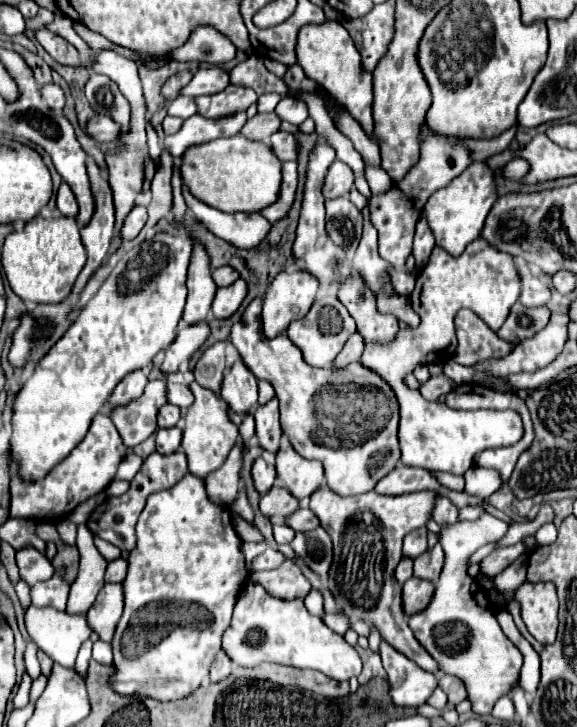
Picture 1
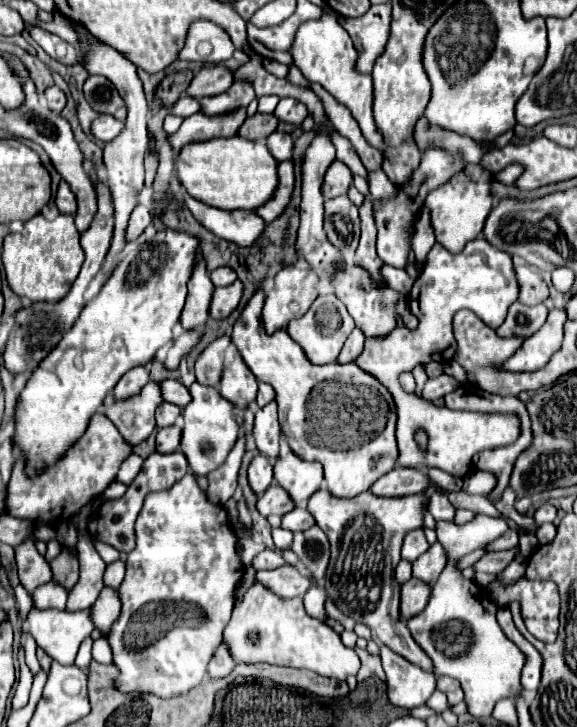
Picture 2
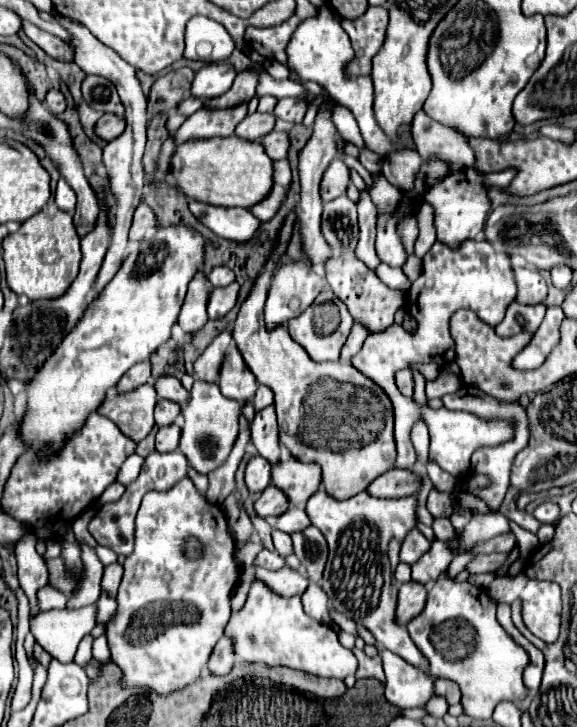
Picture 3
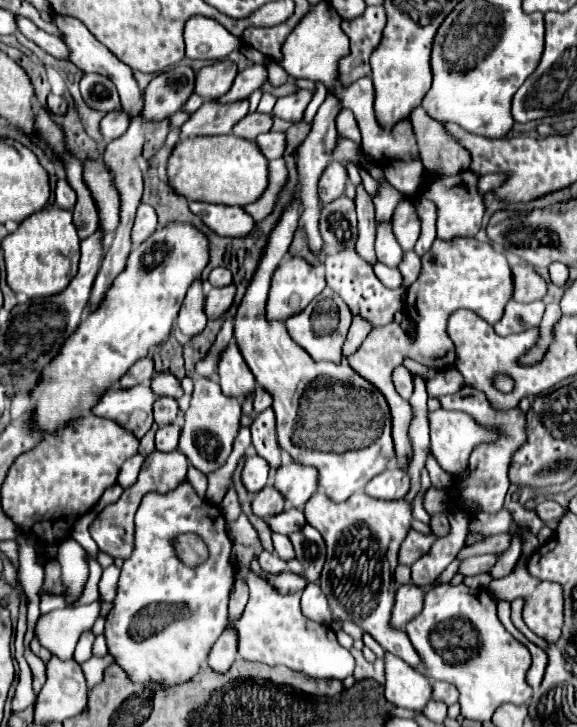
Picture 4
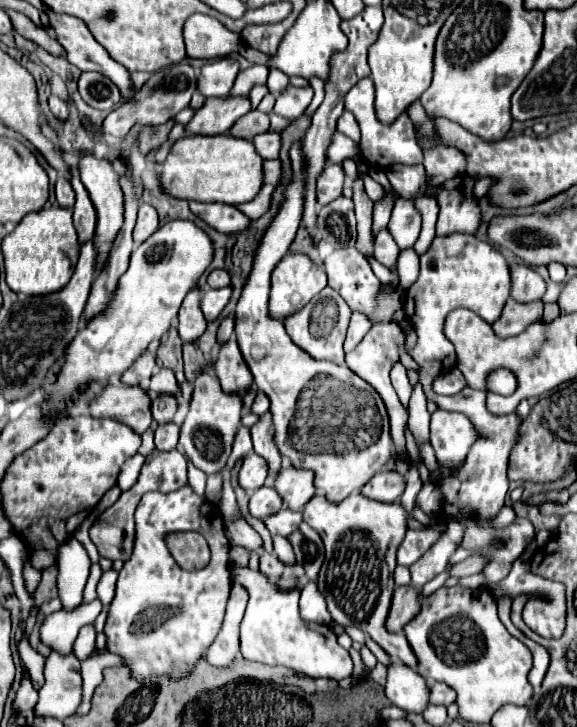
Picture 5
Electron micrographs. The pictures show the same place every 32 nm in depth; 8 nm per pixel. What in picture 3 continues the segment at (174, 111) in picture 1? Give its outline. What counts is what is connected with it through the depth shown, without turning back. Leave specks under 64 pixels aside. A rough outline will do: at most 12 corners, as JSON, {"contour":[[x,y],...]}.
{"contour":[[188,96],[176,108],[182,116],[192,116],[200,110],[200,98]]}

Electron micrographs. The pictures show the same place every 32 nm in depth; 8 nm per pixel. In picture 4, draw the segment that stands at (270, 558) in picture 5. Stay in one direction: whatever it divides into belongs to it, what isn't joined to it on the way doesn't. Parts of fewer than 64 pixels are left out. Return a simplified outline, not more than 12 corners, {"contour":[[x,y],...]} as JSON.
{"contour":[[258,554],[258,564],[266,572],[284,572],[286,562],[276,554]]}

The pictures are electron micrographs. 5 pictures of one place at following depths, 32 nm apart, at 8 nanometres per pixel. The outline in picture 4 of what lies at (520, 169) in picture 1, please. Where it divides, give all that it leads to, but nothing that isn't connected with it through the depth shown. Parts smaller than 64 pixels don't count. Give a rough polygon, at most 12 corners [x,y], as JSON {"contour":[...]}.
{"contour":[[486,174],[480,192],[494,190],[508,180],[508,174]]}

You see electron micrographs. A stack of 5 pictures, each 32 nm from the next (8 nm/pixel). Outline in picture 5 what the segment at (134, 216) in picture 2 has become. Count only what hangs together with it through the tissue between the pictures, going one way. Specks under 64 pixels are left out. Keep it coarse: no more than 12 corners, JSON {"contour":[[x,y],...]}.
{"contour":[[150,204],[138,208],[134,246],[158,230],[158,214]]}

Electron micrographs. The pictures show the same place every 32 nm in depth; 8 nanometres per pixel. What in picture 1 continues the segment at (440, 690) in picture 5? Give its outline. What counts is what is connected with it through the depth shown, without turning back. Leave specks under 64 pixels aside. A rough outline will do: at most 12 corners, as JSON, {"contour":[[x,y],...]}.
{"contour":[[440,676],[440,688],[450,704],[460,704],[468,696],[458,676]]}

